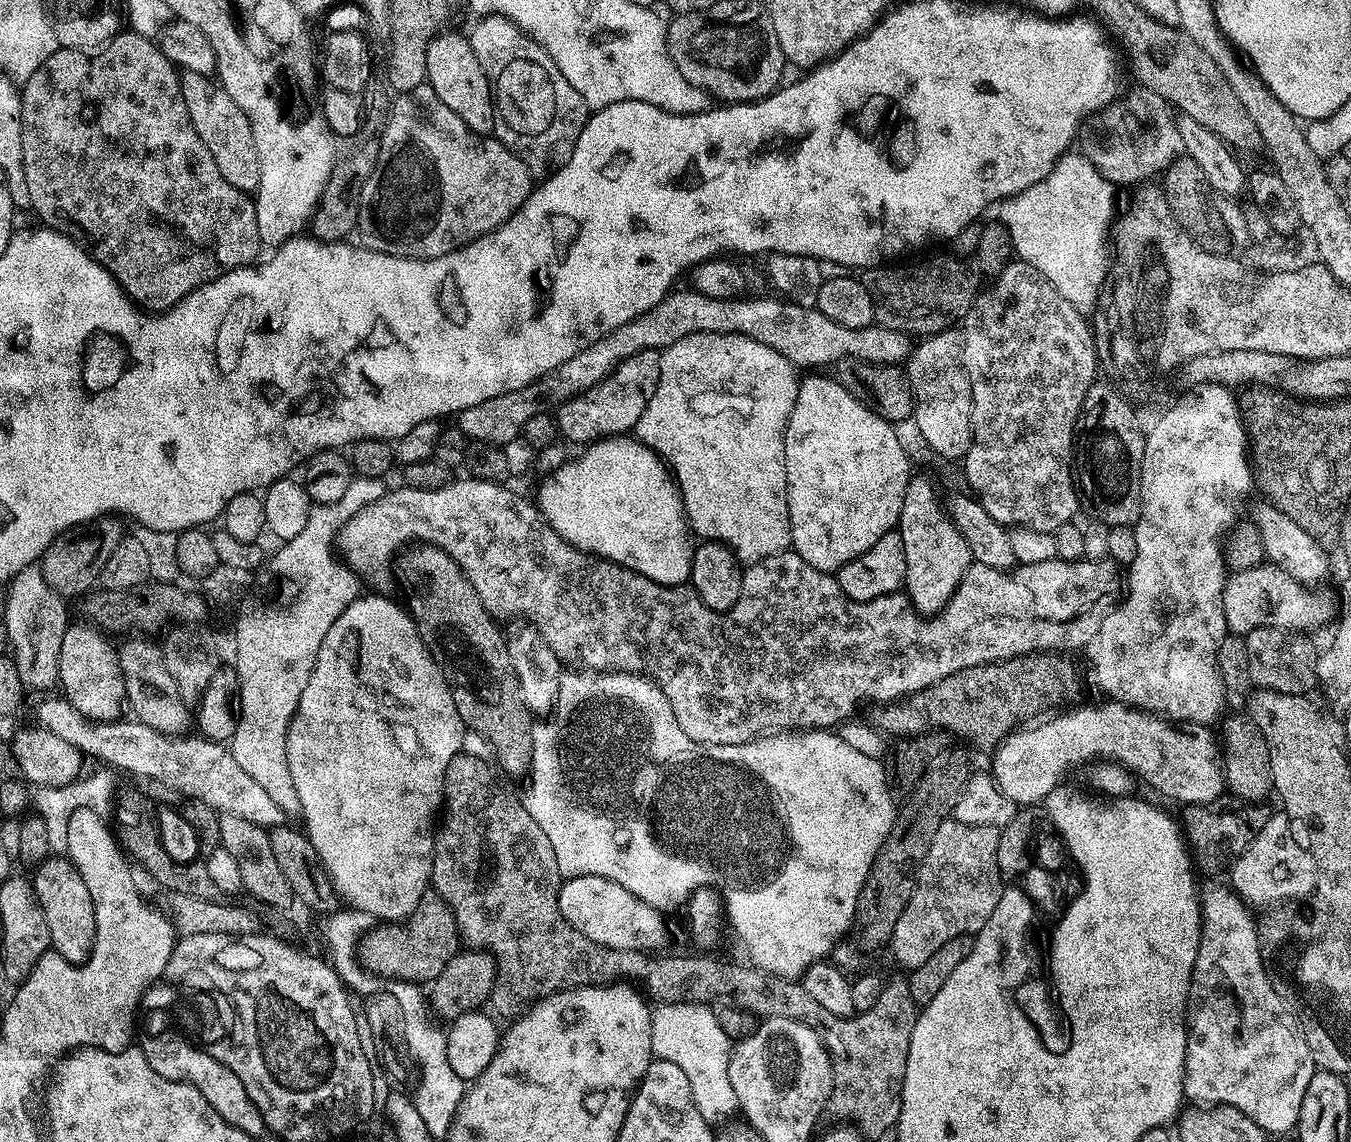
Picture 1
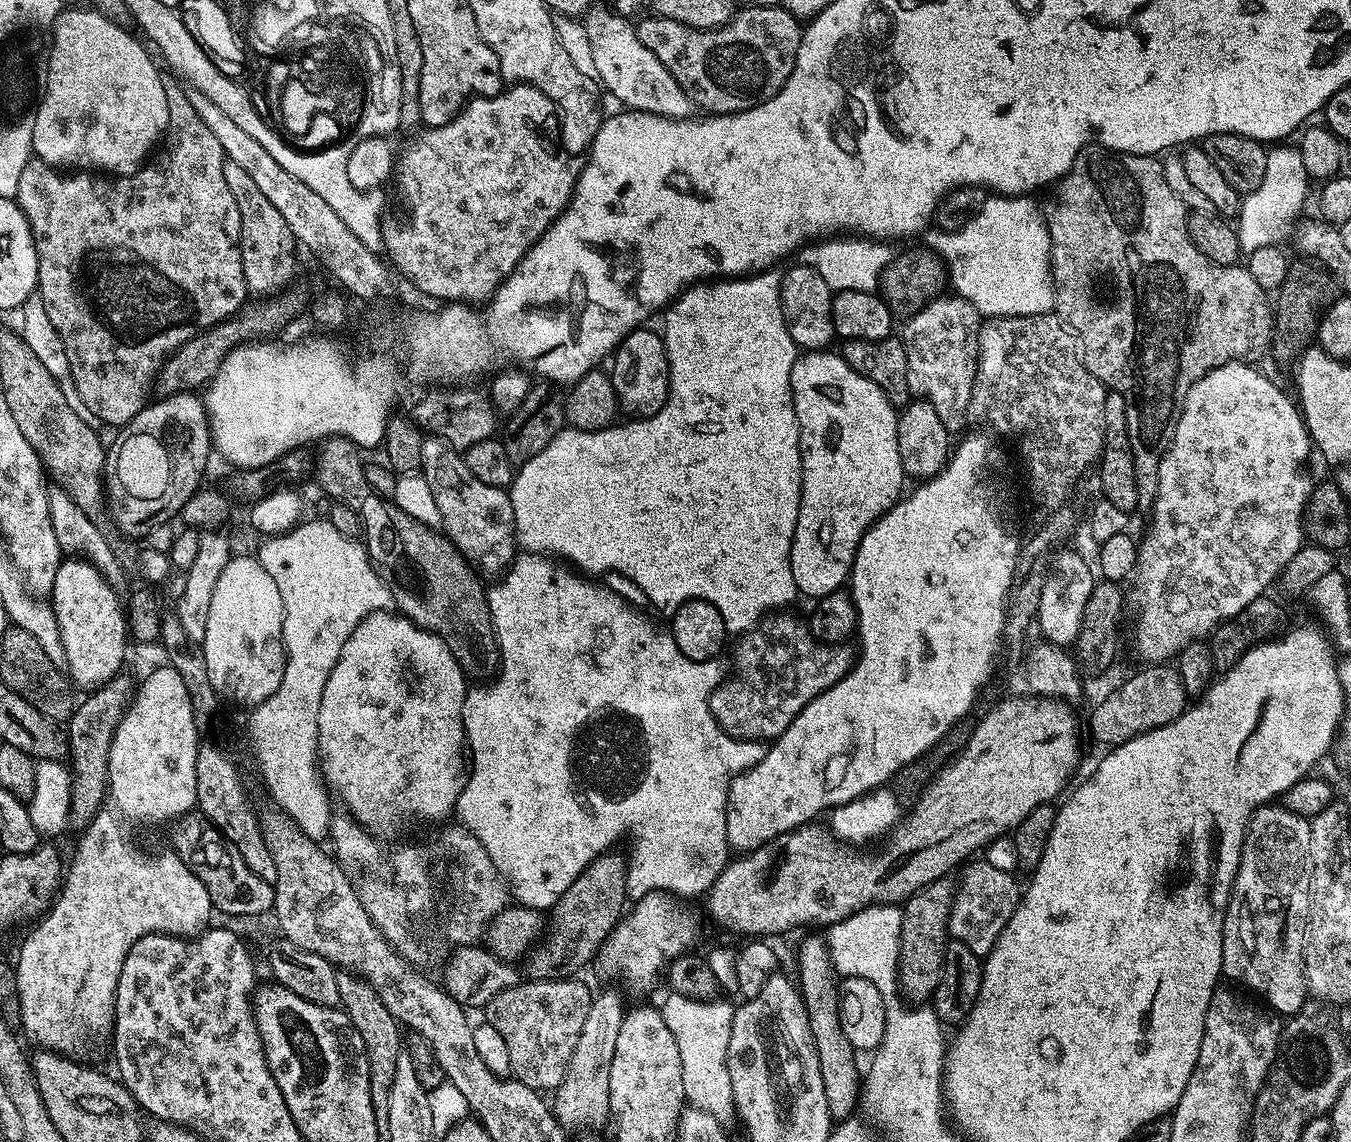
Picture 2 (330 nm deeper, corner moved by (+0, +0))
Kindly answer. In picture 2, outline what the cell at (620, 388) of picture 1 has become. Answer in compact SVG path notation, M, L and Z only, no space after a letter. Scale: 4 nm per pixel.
M648 326L635 328L625 340L615 350L611 357L610 375L614 382L614 388L620 398L621 409L625 413L631 414L636 418L653 416L662 410L662 406L668 400L668 393L672 387L672 373L668 370L668 355L664 349L664 337L659 331L651 332Z

